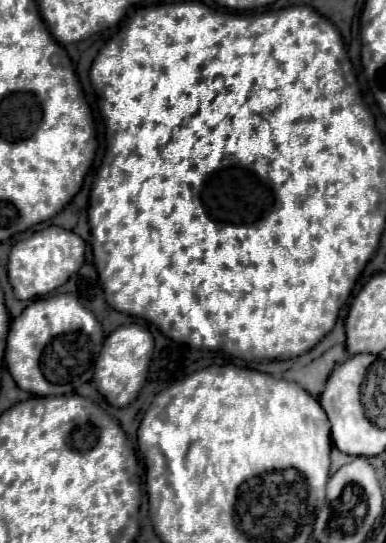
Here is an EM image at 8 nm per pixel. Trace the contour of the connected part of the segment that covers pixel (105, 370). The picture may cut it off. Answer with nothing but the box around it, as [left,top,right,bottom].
[94,325,154,407]

